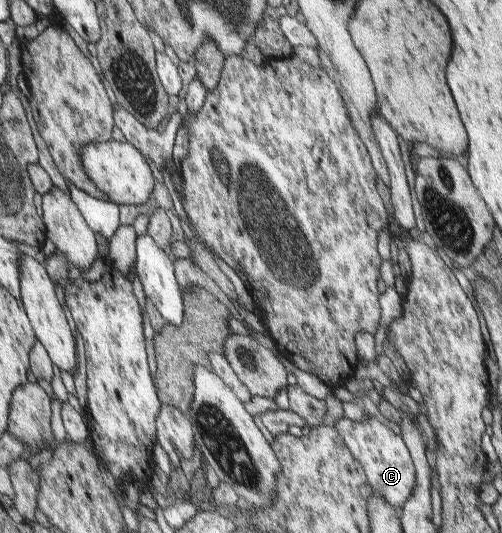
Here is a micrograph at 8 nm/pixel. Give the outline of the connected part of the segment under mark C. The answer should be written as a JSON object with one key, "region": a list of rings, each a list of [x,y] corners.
{"region":[[[370,415],[361,422],[353,422],[346,417],[339,418],[334,429],[346,444],[351,456],[361,464],[363,474],[373,492],[379,494],[389,506],[401,509],[417,484],[414,464],[411,464],[412,458],[409,458],[410,451],[407,450],[406,444],[401,442],[401,438]]]}

